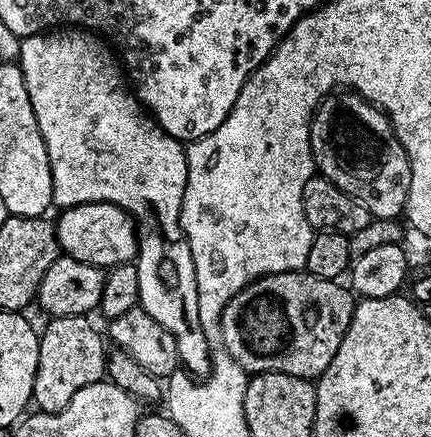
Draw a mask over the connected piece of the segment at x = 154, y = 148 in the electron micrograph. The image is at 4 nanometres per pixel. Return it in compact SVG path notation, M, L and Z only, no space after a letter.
M78 27L34 33L20 40L17 64L23 71L23 82L29 91L29 103L33 103L37 127L45 139L53 179L52 202L66 207L84 201L108 201L121 207L135 220L139 254L133 263L137 267L138 308L144 309L149 319L155 319L161 327L170 331L177 343L182 368L191 372L188 374L210 373L213 349L207 346L209 337L199 322L197 275L193 255L183 251L187 247L187 236L183 234L183 225L179 221L187 186L184 142L168 135L144 108L135 96L112 46L98 36L85 35L84 30Z

